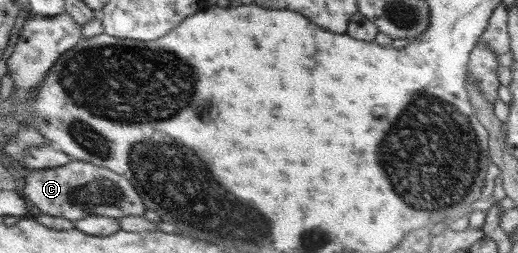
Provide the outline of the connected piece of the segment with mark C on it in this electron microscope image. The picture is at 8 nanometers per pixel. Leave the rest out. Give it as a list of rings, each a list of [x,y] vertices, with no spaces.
[[[81,159],[69,161],[65,166],[30,171],[21,192],[41,213],[71,221],[93,215],[116,219],[143,216],[148,209],[139,191],[127,177]]]

